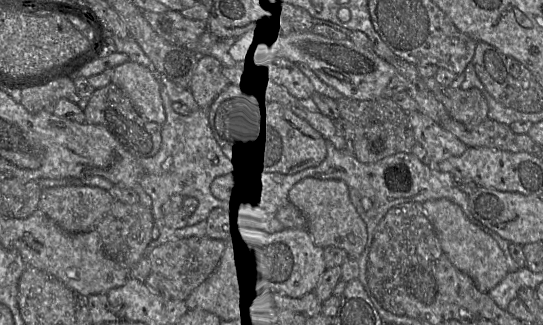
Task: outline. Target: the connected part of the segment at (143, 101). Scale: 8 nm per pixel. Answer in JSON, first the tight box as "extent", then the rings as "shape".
{"extent":[111,61,165,124],"shape":[[[131,61],[116,66],[113,68],[111,83],[128,96],[144,120],[164,124],[165,114],[160,87],[146,67]]]}

